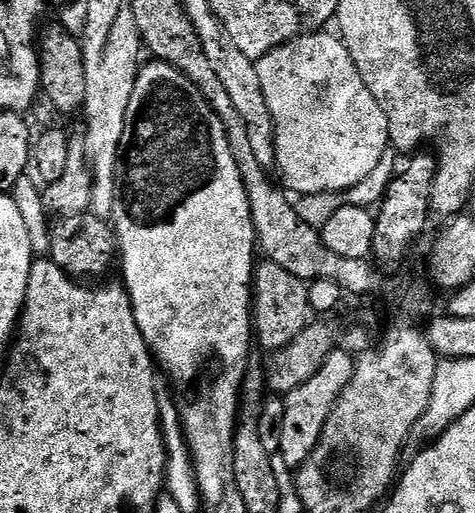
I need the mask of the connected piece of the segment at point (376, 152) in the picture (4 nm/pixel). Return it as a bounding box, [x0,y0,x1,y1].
[256,32,390,196]

